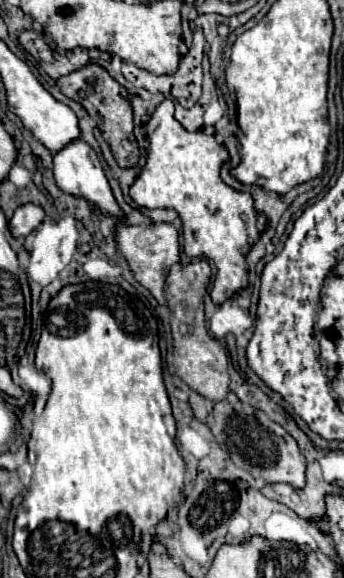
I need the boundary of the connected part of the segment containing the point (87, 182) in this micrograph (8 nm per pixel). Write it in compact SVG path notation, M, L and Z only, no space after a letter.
M84 140L70 142L70 146L66 146L66 150L60 150L58 154L54 154L54 178L56 178L56 184L58 184L58 188L62 192L72 194L72 196L80 196L80 198L88 200L102 214L124 218L124 214L122 214L122 210L120 210L114 194L110 190L110 184L106 180L106 174L102 170L102 164L100 164L96 152Z

